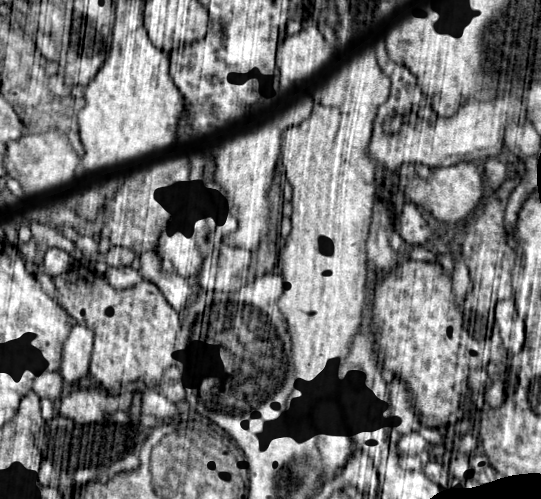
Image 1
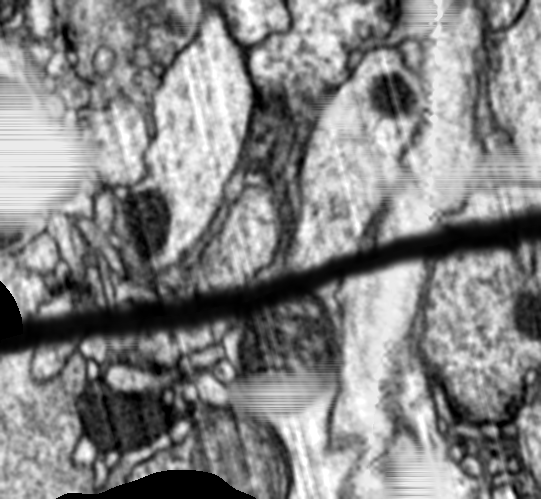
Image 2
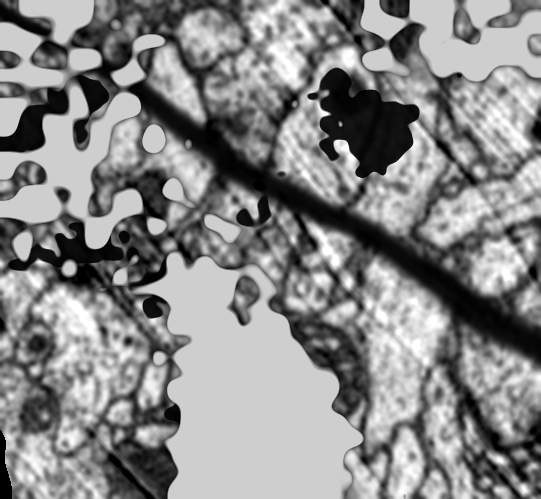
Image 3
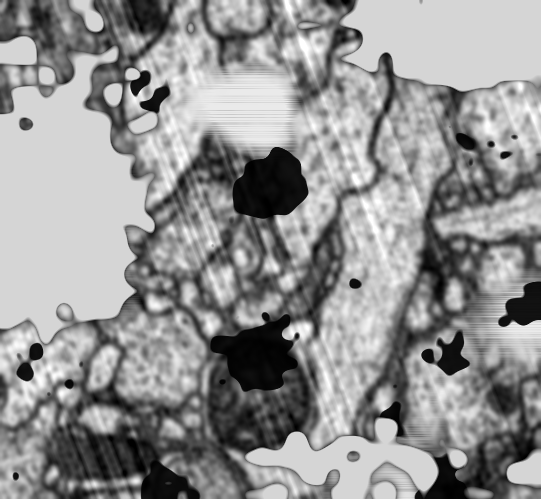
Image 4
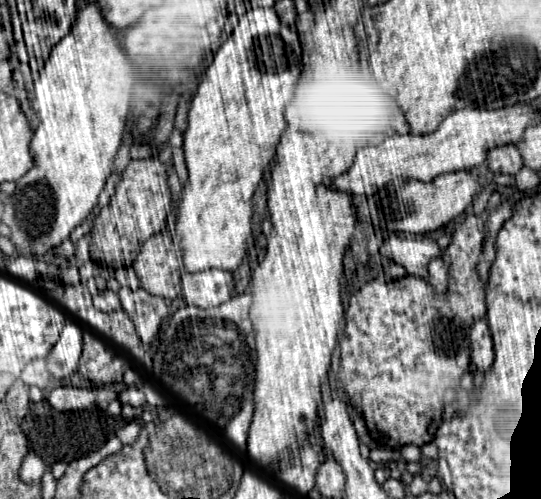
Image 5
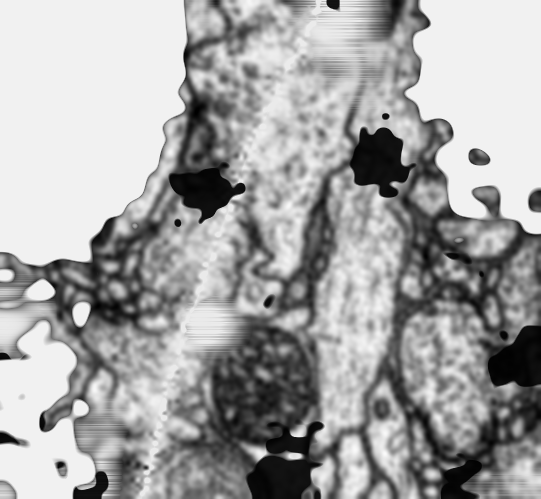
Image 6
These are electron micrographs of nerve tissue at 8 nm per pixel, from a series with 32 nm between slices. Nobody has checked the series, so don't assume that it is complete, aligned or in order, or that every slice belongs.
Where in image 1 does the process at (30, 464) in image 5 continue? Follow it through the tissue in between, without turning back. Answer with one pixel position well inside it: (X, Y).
(48, 474)

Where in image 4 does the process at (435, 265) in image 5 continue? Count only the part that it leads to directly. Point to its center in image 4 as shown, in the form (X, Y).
(491, 357)

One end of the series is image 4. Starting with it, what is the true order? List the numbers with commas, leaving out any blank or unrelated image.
4, 1, 6, 3, 2, 5

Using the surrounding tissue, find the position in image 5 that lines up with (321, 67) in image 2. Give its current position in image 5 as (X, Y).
(199, 34)

